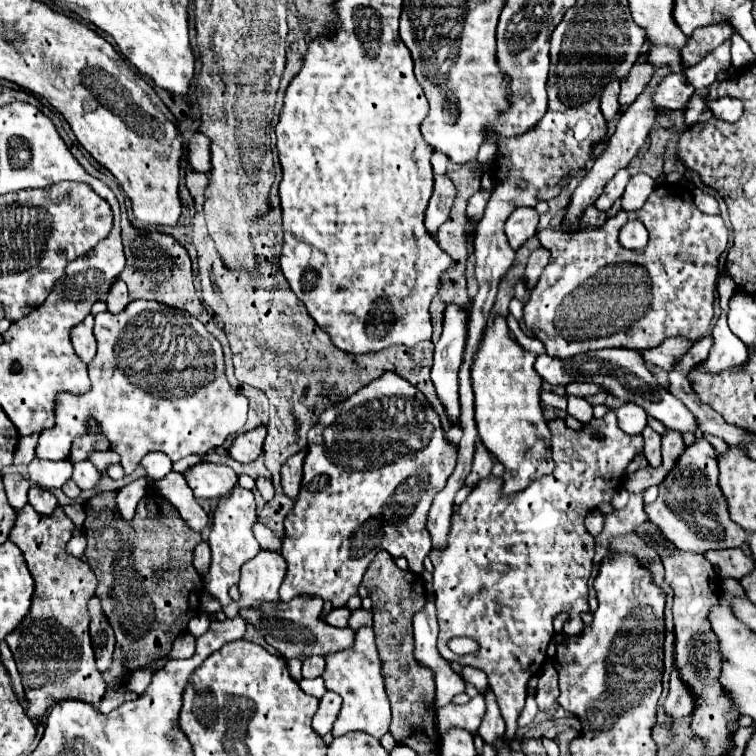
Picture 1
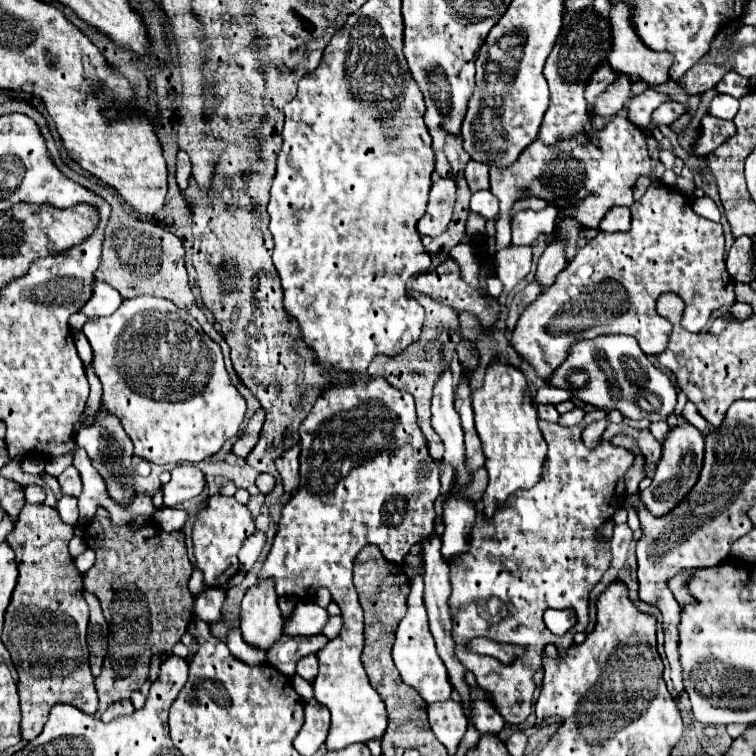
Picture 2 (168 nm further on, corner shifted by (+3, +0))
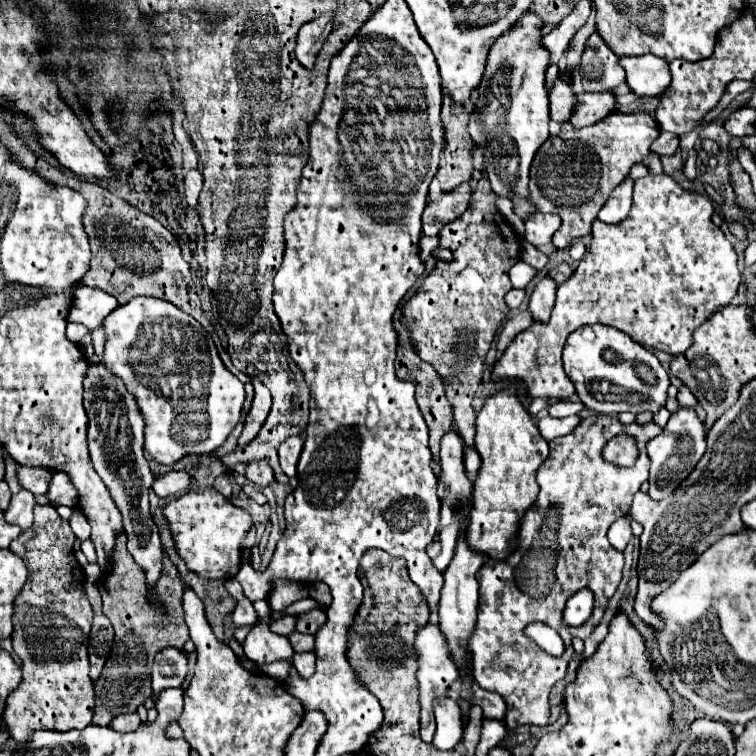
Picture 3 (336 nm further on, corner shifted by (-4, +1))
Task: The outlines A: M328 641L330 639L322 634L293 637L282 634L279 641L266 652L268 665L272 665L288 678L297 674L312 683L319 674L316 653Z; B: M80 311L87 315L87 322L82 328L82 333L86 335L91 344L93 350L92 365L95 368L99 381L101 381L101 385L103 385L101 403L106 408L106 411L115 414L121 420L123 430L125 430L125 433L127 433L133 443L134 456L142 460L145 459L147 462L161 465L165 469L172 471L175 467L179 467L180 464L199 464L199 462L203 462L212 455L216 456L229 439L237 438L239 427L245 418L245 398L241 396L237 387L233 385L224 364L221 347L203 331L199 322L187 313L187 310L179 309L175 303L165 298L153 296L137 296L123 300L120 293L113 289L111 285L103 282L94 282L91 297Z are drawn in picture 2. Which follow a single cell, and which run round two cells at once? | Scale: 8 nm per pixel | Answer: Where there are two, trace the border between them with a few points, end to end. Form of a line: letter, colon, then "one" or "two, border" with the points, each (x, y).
A: two, border (315, 654), (310, 653), (303, 656), (296, 663), (296, 673)
B: two, border (123, 300), (110, 314), (87, 318)

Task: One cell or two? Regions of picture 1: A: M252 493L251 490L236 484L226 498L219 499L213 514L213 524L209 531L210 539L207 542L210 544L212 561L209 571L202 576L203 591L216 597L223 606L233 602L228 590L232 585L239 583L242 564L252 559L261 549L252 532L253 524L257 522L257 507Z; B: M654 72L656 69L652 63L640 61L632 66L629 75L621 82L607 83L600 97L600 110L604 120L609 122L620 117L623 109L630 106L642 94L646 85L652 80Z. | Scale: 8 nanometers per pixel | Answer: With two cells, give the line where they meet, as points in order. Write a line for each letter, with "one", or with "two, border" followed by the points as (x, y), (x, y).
A: one
B: two, border (621, 82), (617, 101), (622, 109)

